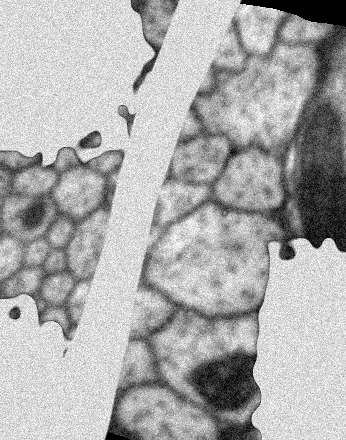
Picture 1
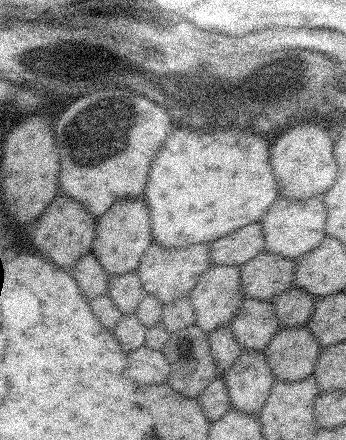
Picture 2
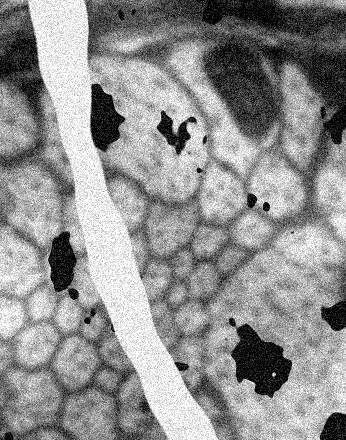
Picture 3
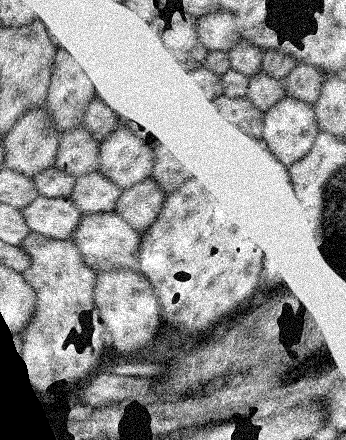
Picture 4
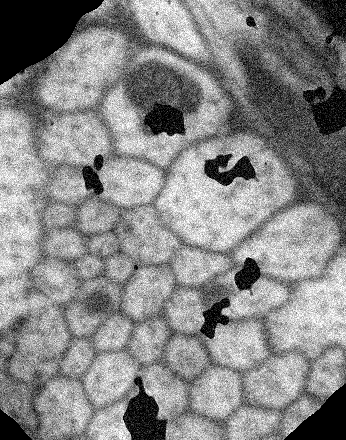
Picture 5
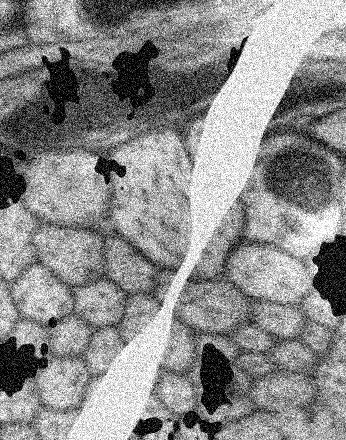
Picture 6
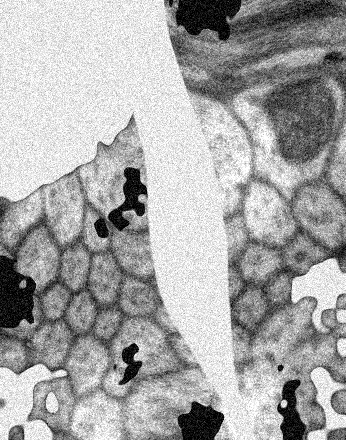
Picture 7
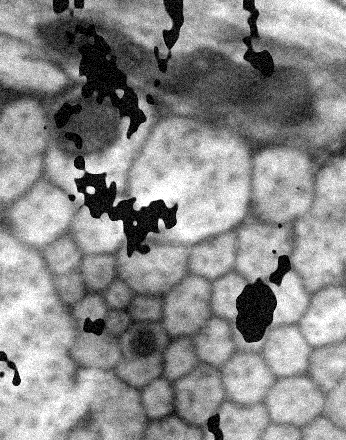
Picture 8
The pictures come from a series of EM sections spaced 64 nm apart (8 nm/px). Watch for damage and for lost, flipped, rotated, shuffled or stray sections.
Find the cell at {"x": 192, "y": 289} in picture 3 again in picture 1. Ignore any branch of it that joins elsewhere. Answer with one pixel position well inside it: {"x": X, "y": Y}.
{"x": 24, "y": 283}

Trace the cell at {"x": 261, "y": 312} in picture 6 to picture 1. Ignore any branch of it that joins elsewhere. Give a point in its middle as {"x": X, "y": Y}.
{"x": 56, "y": 289}

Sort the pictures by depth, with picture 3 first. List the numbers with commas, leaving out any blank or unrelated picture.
3, 7, 4, 2, 8, 6, 5, 1

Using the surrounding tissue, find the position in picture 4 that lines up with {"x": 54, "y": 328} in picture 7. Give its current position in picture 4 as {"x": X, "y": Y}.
{"x": 44, "y": 169}

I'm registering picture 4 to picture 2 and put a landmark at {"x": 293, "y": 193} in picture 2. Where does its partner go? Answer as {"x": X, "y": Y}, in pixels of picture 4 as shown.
{"x": 121, "y": 264}

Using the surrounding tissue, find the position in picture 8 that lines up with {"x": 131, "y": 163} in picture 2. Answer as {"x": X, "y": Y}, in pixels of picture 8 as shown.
{"x": 118, "y": 155}

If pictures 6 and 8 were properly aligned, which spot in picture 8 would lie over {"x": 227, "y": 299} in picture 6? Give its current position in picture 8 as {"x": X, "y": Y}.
{"x": 129, "y": 263}

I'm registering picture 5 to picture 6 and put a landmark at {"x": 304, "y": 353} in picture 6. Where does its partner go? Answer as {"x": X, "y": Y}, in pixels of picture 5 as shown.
{"x": 67, "y": 233}

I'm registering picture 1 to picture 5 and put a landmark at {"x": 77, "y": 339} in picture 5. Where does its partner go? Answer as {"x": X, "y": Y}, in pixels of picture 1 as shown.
{"x": 8, "y": 195}

